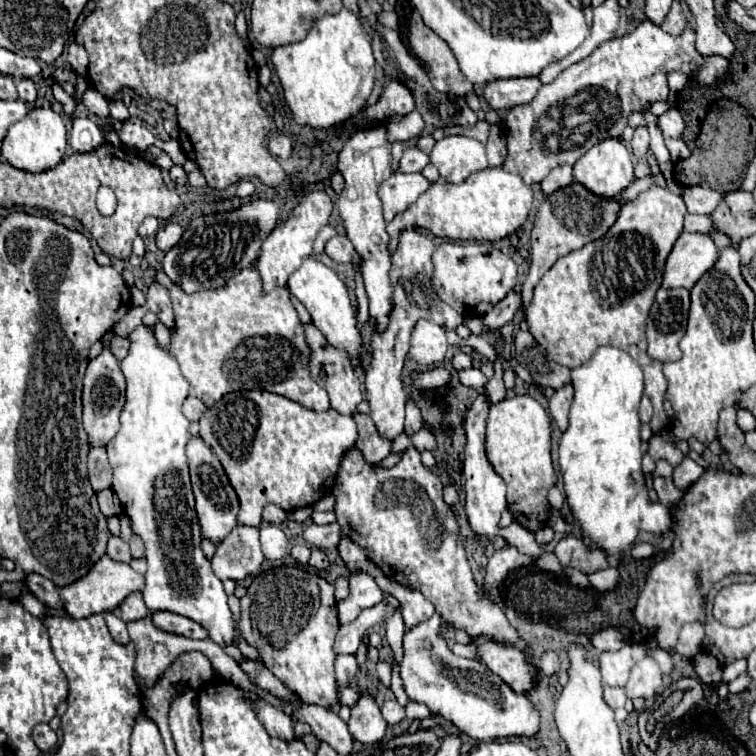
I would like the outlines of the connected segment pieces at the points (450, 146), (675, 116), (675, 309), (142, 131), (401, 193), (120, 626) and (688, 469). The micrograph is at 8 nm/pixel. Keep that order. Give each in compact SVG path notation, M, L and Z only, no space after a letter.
M444 136L434 144L430 164L438 168L442 178L460 184L472 172L488 168L486 146L468 136Z
M670 108L662 116L658 116L656 124L662 130L664 138L682 138L682 132L686 128L686 122L684 122L684 118L682 118L678 108Z
M660 288L646 324L648 354L660 362L680 360L678 342L686 332L690 310L690 290Z
M124 122L122 130L118 130L118 138L122 144L132 146L136 150L146 150L148 146L156 145L160 149L168 148L168 144L158 138L154 138L154 134L144 128L142 124L134 124L134 122Z
M394 172L378 190L384 204L384 220L390 222L398 212L404 212L422 192L428 190L428 186L430 182L422 174Z
M106 612L106 614L104 614L104 618L106 618L106 626L108 626L108 630L110 630L112 638L114 638L116 642L120 642L120 644L126 644L126 642L130 640L130 638L128 638L126 624L124 624L118 616L114 616L112 612Z
M686 456L686 458L674 468L672 480L674 480L676 488L686 490L686 488L690 488L702 474L704 474L704 468L702 468L700 464L696 464L692 458Z

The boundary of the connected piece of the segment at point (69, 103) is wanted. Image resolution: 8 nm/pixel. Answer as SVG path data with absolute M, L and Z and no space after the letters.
M58 84L56 86L52 86L52 90L54 90L54 96L56 96L56 100L62 104L62 108L64 108L64 112L66 114L72 114L74 112L74 108L76 108L76 102L74 102L74 98L72 96L68 96Z

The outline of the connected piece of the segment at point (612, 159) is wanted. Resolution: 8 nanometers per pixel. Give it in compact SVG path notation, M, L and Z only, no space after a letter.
M608 138L590 148L576 164L574 164L574 180L580 182L586 190L602 198L616 198L620 196L632 182L634 182L634 164L632 154L626 144L618 138Z

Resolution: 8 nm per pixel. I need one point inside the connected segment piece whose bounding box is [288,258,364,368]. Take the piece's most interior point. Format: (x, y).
(324, 295)

